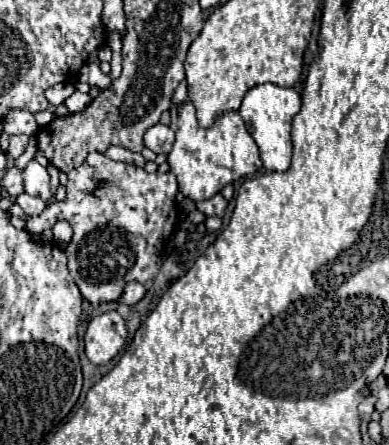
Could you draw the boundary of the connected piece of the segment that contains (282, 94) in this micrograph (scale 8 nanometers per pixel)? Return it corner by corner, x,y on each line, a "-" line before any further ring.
260,84
246,92
238,114
244,120
252,120
248,132
254,138
254,142
258,144
260,158
262,158
266,170
284,172
290,166
290,160
292,160
290,130
292,130
292,118
298,112
300,112
300,94
292,88
282,88
276,84

